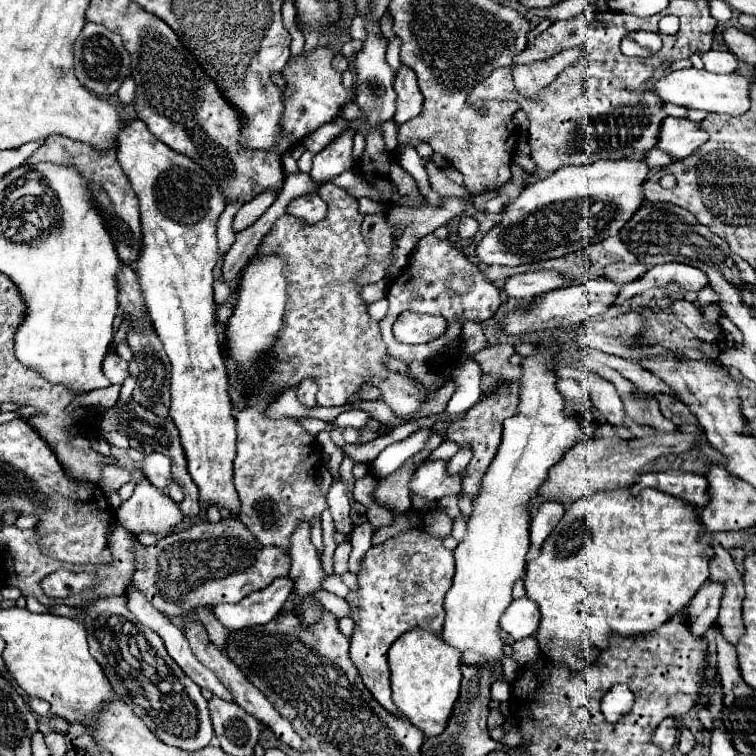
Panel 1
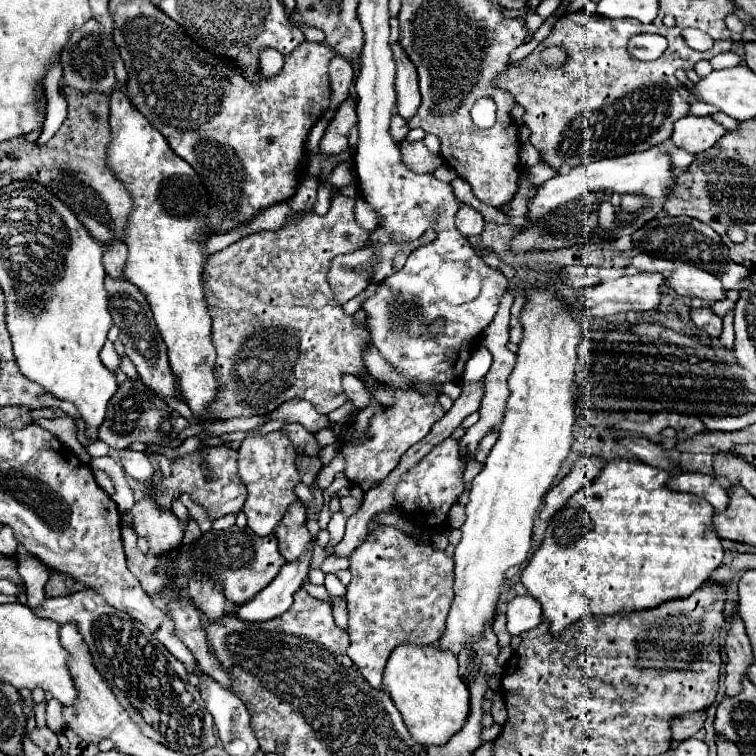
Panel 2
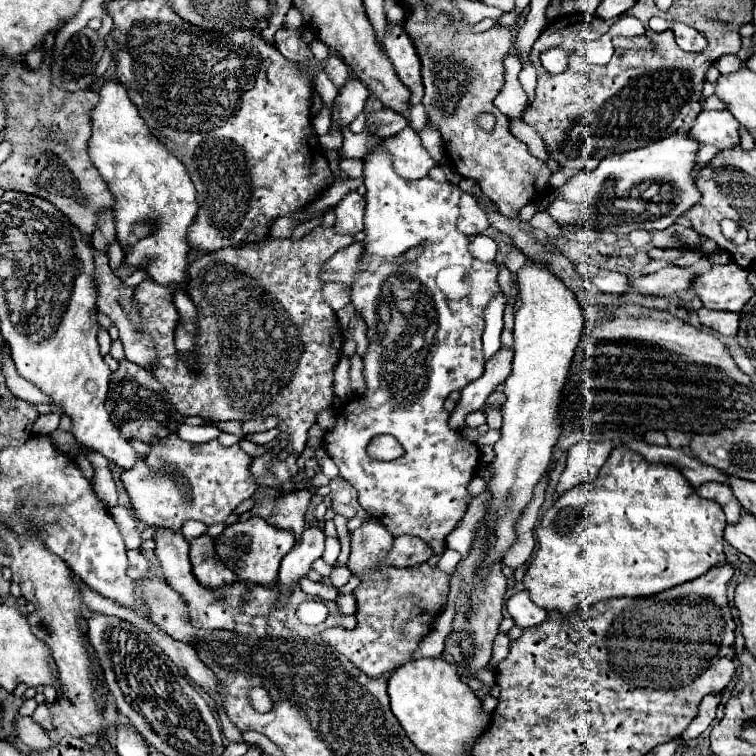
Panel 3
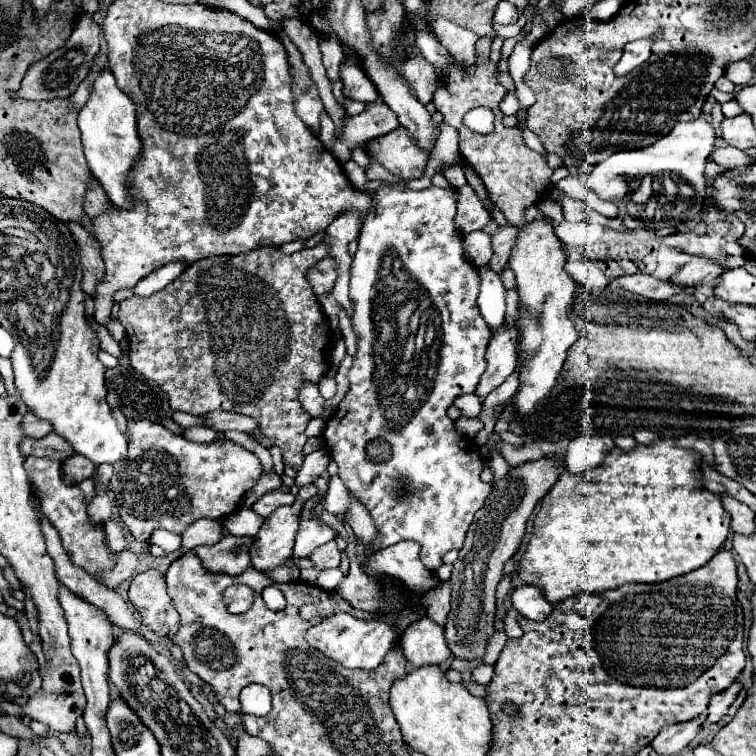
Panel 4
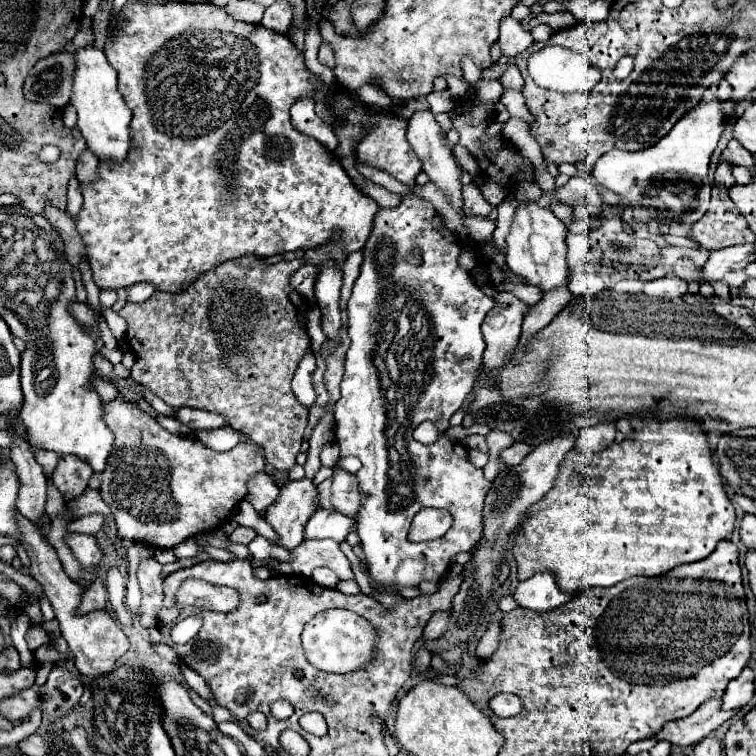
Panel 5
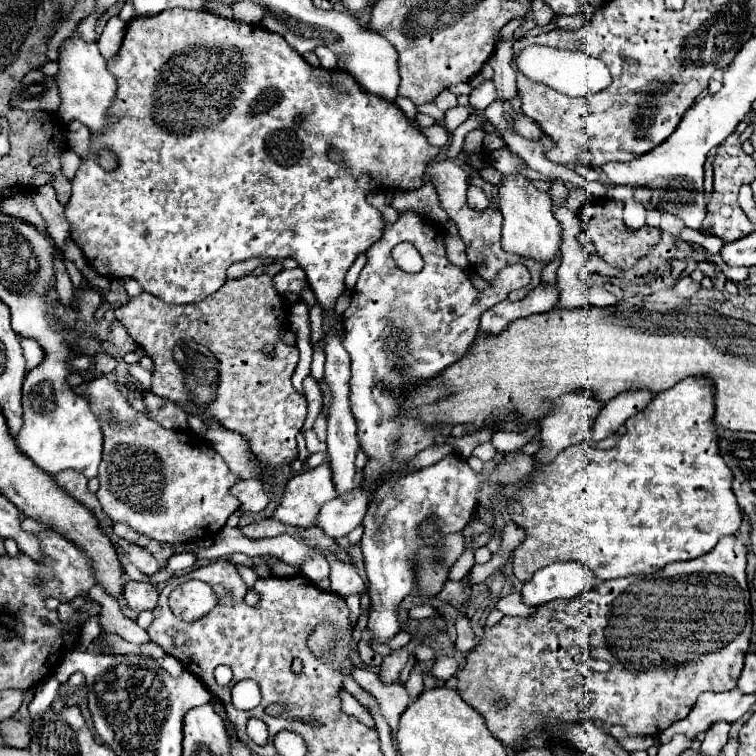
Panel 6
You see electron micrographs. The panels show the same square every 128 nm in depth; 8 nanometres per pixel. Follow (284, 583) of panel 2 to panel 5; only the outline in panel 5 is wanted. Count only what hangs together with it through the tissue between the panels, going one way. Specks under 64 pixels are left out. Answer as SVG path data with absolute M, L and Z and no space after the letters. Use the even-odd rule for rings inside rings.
M318 508L312 518L306 524L306 540L308 538L334 538L336 542L342 542L356 526L356 520L348 520L342 512L336 512L334 508Z

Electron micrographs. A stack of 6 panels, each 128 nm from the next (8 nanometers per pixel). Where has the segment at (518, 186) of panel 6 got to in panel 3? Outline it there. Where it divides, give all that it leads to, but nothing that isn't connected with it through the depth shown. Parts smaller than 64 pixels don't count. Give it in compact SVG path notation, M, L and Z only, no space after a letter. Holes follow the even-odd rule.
M528 258L518 270L516 282L520 286L520 308L514 318L514 362L512 374L504 382L506 404L502 406L502 438L494 444L494 478L488 484L492 500L488 502L484 514L486 518L496 516L496 538L484 564L502 560L512 548L516 542L516 522L526 504L532 500L534 486L552 464L560 436L560 392L584 328L582 310L574 292L566 288L566 284L554 272L550 272L546 264Z

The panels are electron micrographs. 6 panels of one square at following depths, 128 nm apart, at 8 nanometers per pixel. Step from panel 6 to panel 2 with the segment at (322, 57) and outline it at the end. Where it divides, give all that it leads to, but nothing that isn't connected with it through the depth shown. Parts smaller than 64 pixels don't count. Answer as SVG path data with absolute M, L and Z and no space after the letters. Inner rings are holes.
M334 56L330 60L330 84L332 84L332 100L328 110L324 110L322 120L330 120L336 112L336 108L350 96L350 84L354 80L354 68L352 64L342 58L342 56Z

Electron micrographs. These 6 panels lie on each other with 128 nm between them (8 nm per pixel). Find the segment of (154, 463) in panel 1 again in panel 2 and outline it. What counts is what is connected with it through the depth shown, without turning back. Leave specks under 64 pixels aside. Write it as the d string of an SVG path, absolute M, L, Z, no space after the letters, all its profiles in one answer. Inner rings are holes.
M124 448L120 452L120 462L126 470L128 476L132 476L134 480L148 480L156 468L154 468L154 462L150 462L144 452L134 452L130 448Z

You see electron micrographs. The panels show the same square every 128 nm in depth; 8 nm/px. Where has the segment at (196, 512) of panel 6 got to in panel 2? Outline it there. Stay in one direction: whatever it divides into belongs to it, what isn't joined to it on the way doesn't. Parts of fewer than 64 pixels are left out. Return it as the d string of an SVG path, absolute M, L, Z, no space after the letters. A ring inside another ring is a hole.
M212 446L212 448L208 448L208 456L200 456L200 450L190 452L190 454L182 454L182 456L172 460L172 472L168 478L160 480L160 490L154 488L152 480L144 480L142 488L164 510L172 508L172 500L180 498L182 494L188 494L192 498L192 502L196 502L198 506L202 506L208 512L210 520L240 512L244 502L246 502L248 490L244 488L244 482L238 476L236 456L238 456L238 452L228 448L228 446ZM200 460L208 460L208 468L212 468L212 480L208 480L204 476L204 468L200 468Z

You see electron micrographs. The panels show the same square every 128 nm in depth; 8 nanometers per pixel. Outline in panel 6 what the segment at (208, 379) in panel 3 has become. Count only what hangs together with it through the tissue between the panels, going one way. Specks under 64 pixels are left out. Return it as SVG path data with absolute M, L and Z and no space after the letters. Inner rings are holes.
M248 274L240 280L228 280L216 294L204 298L202 302L196 304L186 304L186 306L174 306L166 304L160 298L142 292L134 298L130 298L124 306L114 310L114 316L126 332L142 346L148 356L154 360L154 374L152 374L152 392L156 396L168 398L176 404L188 404L190 402L190 392L184 386L184 370L178 366L172 358L174 346L184 344L184 340L190 340L202 348L206 348L212 356L218 358L222 370L220 370L220 388L216 400L208 406L208 412L226 428L244 434L250 440L250 446L258 460L266 466L282 466L298 456L296 448L296 434L302 430L304 420L306 420L306 398L298 394L292 386L292 374L298 364L298 348L296 346L286 346L280 340L280 328L286 324L286 314L288 314L288 304L280 298L280 294L272 286L272 278L268 274L254 276ZM272 344L274 346L274 356L264 354L264 346Z

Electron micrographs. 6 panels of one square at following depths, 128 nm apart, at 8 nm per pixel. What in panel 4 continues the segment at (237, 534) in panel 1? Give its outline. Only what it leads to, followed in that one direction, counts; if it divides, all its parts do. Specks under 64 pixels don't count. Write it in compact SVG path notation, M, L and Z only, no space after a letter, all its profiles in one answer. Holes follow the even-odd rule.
M302 486L296 494L296 504L290 504L288 508L276 508L276 512L272 512L272 516L264 522L260 532L254 536L254 544L250 546L252 566L256 570L264 572L286 564L288 556L292 556L304 502L312 496L316 496L316 486ZM122 550L116 554L116 564L112 572L108 572L108 576L104 576L104 580L100 580L98 584L102 584L104 588L116 588L120 582L132 578L136 566L138 566L138 556L130 550Z

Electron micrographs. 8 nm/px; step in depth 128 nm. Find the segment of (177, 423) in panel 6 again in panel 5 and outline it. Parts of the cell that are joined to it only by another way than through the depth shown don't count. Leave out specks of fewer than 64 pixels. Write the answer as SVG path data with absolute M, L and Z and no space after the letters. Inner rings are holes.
M180 408L174 410L174 418L180 424L186 424L192 430L214 430L220 426L226 426L226 420L218 414L206 412L206 410L190 410L190 408Z

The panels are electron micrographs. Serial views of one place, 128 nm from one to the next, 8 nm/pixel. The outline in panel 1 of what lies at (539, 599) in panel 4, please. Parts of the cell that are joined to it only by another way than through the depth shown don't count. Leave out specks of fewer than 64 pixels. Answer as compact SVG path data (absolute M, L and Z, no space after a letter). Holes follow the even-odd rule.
M528 596L514 600L508 610L502 614L500 626L508 632L514 640L522 640L526 636L534 636L540 624L540 610L538 604L532 602Z

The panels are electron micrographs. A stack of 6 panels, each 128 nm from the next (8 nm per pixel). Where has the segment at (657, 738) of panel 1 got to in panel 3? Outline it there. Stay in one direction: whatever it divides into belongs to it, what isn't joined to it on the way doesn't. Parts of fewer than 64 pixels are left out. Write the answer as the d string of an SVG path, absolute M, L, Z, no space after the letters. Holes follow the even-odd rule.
M708 694L708 696L704 696L704 700L700 704L698 716L692 720L692 724L682 734L684 740L698 738L712 724L712 720L716 718L716 708L720 704L720 698L722 698L722 694Z

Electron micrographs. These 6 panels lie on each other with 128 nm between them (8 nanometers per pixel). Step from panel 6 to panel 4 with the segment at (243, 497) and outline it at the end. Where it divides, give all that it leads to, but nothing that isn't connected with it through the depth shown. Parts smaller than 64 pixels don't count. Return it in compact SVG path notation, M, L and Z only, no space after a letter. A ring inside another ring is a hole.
M274 490L274 492L264 494L264 496L252 506L252 510L254 510L256 514L260 514L262 518L267 519L278 506L282 506L282 504L292 504L294 500L296 500L294 494L282 492L282 490Z

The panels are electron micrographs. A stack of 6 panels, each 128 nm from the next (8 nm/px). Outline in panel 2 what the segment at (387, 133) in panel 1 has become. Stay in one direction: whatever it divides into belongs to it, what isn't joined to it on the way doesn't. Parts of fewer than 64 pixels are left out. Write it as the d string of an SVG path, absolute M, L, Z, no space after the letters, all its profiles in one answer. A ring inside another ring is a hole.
M394 114L392 116L392 124L390 124L390 136L394 138L394 142L402 142L408 132L410 132L408 122L400 114Z

